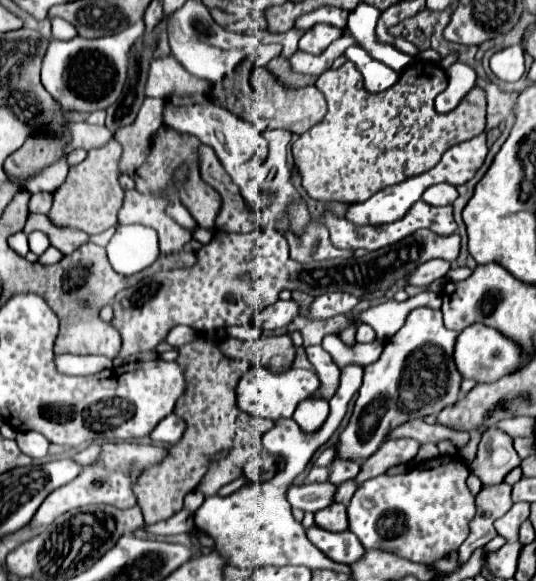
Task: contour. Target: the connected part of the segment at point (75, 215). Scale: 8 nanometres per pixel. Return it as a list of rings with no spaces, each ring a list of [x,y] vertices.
[[[113,138],[101,148],[89,150],[89,166],[85,162],[71,166],[67,180],[53,192],[53,206],[49,210],[51,222],[89,222],[89,236],[117,226],[117,212],[123,204],[125,190],[119,184],[121,144]]]

